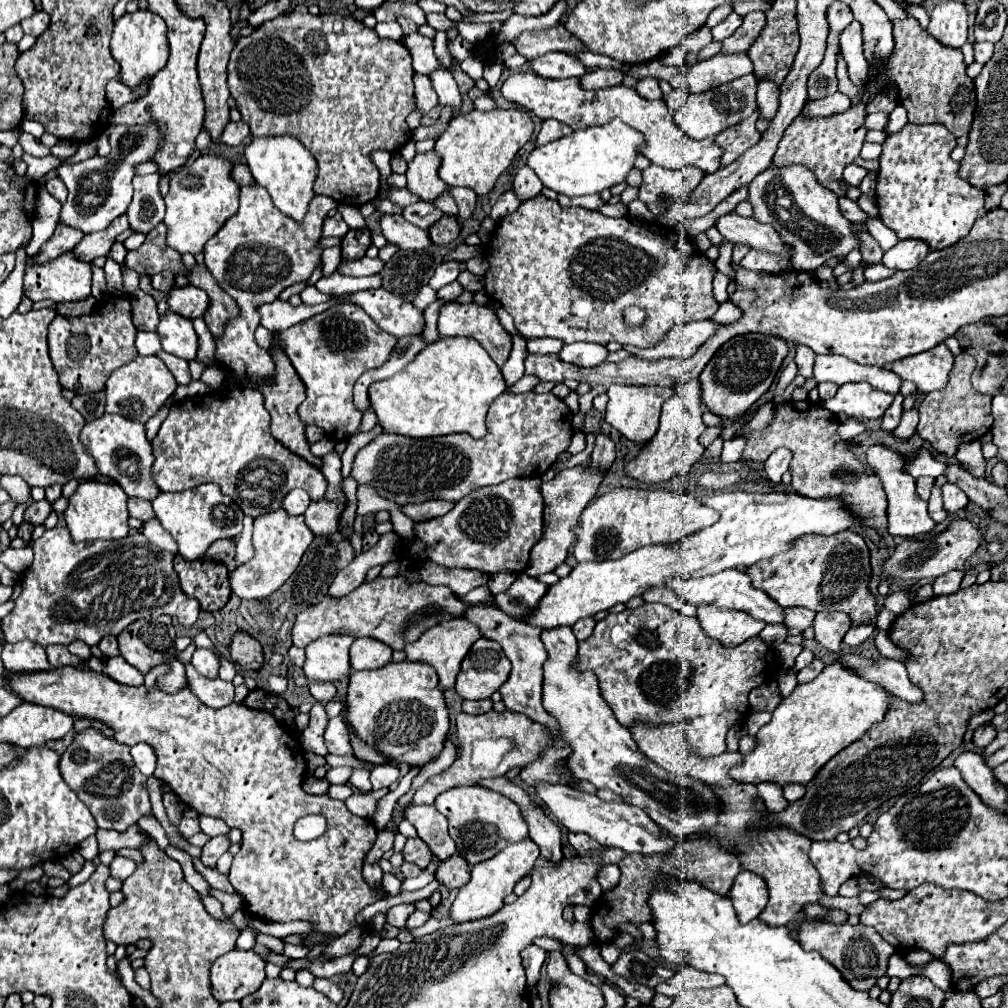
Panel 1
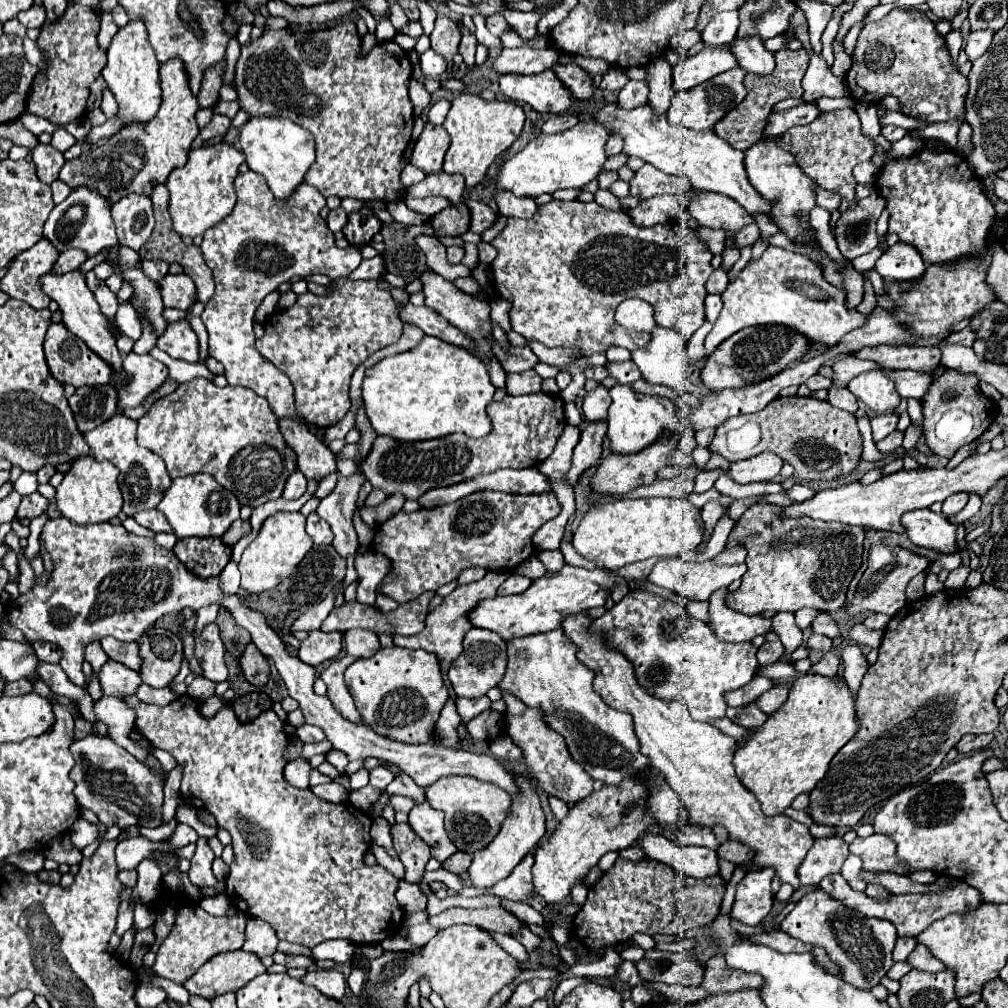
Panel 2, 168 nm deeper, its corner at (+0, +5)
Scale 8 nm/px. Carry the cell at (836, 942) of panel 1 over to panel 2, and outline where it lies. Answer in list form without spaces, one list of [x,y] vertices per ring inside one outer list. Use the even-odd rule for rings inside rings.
[[[820,887],[806,893],[792,913],[784,919],[782,927],[790,937],[804,943],[820,945],[828,951],[830,959],[842,969],[846,983],[856,989],[872,989],[880,983],[886,971],[892,967],[892,949],[896,943],[896,927],[890,921],[874,919],[858,913],[856,909],[836,901],[832,895],[824,893]]]

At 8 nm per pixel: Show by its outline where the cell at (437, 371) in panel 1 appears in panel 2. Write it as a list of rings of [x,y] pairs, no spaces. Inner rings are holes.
[[[428,335],[414,349],[384,357],[366,369],[362,381],[362,399],[374,431],[396,441],[426,441],[452,433],[486,437],[492,431],[486,405],[494,391],[480,359]]]

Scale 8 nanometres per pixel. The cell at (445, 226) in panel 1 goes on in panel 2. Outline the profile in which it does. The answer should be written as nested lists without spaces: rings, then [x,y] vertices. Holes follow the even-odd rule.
[[[464,203],[450,205],[444,211],[436,213],[436,217],[430,219],[430,225],[436,229],[438,237],[462,235],[470,229],[470,211]]]

